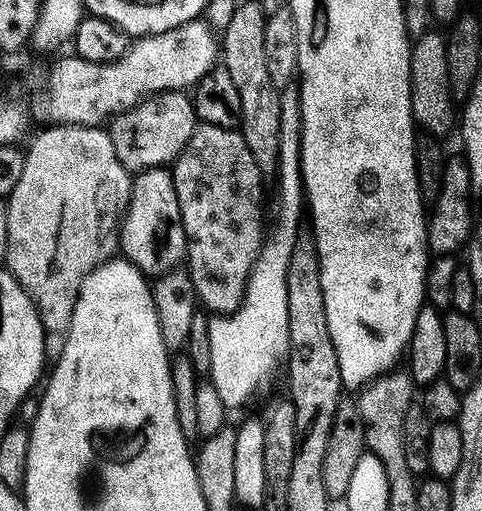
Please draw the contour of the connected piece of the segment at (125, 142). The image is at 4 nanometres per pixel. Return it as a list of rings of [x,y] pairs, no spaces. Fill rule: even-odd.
[[[185,91],[160,92],[156,96],[148,96],[141,100],[134,108],[127,112],[120,112],[109,121],[108,131],[116,148],[116,158],[120,158],[120,166],[124,166],[127,172],[137,174],[149,168],[165,168],[173,165],[178,155],[188,146],[188,138],[192,138],[194,129],[200,121],[194,112],[194,101]]]

